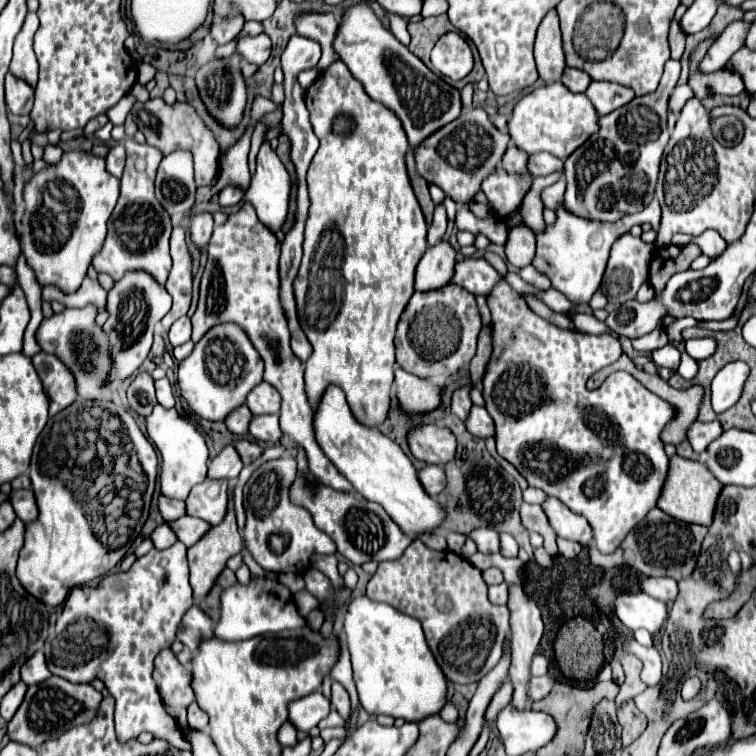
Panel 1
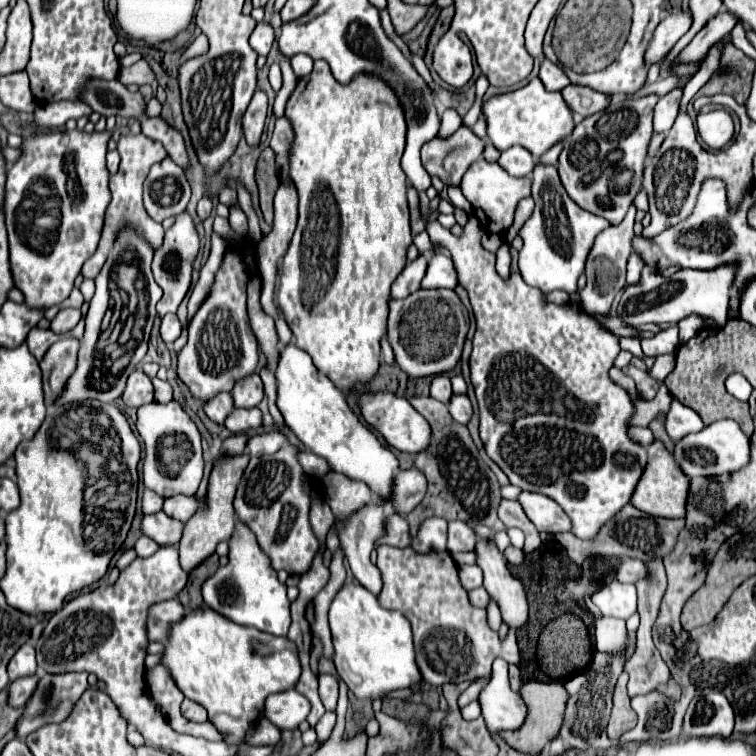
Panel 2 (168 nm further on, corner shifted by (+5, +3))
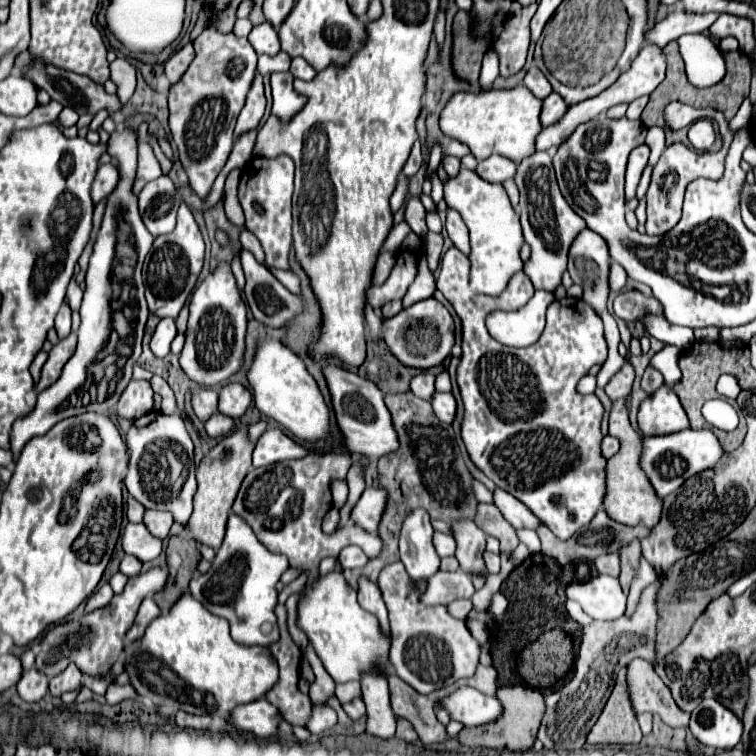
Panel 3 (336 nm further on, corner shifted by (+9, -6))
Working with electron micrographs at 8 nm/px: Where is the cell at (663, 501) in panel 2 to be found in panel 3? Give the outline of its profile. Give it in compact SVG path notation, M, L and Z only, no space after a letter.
M626 363L606 385L606 393L610 395L610 399L614 401L614 407L610 411L610 435L620 439L620 451L608 459L608 493L604 499L604 509L608 511L608 515L614 521L620 521L624 525L644 525L644 527L654 527L658 525L660 517L662 517L662 499L654 493L654 487L650 485L650 481L646 481L646 473L642 473L640 467L640 457L642 457L642 435L638 435L630 421L628 421L628 411L624 405L624 399L630 395L632 389L632 381L634 381L634 369L630 367L630 363Z

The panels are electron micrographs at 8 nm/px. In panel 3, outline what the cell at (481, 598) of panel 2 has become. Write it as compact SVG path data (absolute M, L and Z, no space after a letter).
M458 599L458 601L452 601L448 605L448 611L456 617L456 619L466 619L468 613L472 611L472 601L470 599Z

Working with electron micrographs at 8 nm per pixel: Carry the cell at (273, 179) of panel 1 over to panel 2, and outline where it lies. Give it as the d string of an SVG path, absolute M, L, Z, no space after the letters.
M256 90L252 102L248 104L242 116L242 132L250 146L256 146L260 142L260 134L264 130L264 120L266 120L266 110L268 110L268 96L266 92Z

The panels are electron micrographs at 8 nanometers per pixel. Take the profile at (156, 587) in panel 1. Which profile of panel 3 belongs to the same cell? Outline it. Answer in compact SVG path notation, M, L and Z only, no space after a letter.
M152 567L146 573L130 577L124 591L120 595L114 595L106 607L84 615L82 619L84 623L62 621L54 625L40 641L40 651L36 655L36 669L40 673L46 673L46 677L56 677L66 669L66 665L76 663L84 675L106 677L124 649L122 641L130 625L134 625L138 605L144 601L144 597L152 597L154 593L162 591L166 587L166 581L168 581L168 571L162 567Z

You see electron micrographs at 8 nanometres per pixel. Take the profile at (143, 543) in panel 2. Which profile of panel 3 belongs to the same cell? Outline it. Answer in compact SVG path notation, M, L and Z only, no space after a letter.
M124 555L122 563L120 563L120 571L122 571L124 575L128 575L128 577L132 577L132 575L138 575L138 573L140 573L140 569L142 569L142 563L140 563L136 557Z

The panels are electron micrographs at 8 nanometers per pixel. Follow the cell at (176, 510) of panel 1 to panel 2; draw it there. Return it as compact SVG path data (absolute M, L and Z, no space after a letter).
M144 490L142 494L142 512L150 514L150 512L158 512L162 508L162 498L156 496L156 492Z

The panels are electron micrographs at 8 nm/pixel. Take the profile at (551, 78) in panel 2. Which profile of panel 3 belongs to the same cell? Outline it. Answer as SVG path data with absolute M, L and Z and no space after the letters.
M530 67L530 71L524 77L524 85L538 97L538 99L546 99L552 91L552 85L548 83L548 79L544 77L544 73L538 67Z

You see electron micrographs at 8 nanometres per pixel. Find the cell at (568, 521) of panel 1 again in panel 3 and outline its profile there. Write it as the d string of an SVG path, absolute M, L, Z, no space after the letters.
M502 489L494 491L494 503L502 511L504 519L508 523L512 523L516 529L524 529L524 527L538 529L538 525L542 525L538 521L538 517L534 517L534 513L530 513L530 509L526 509L526 505L522 505L522 501L514 499L514 495L510 495Z

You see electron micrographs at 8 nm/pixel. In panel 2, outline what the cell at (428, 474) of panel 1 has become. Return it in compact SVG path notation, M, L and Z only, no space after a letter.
M410 468L396 474L396 480L392 482L392 496L386 500L382 500L380 496L374 496L374 504L382 504L382 506L390 504L390 510L394 514L404 516L420 504L424 494L426 494L424 474L416 468Z

